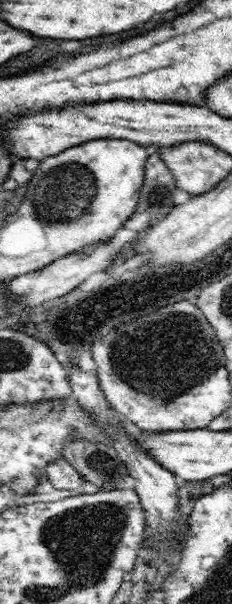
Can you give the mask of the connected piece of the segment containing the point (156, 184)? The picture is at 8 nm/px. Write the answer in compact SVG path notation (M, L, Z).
M159 152L151 154L145 162L145 177L139 191L139 203L135 213L131 213L123 227L133 231L150 227L174 206L175 189L175 176L167 168Z

